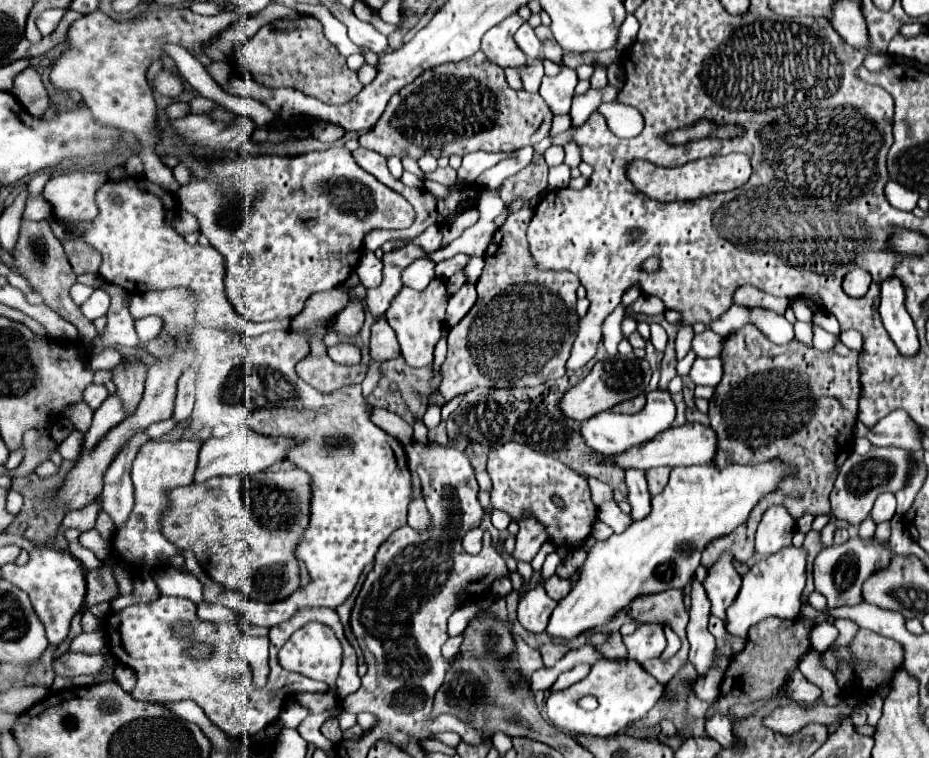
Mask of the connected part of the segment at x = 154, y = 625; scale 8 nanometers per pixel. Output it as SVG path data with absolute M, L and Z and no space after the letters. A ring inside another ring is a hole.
M160 596L152 604L136 604L128 606L120 612L116 612L118 618L118 634L124 652L128 654L124 660L126 664L136 672L138 684L130 692L136 700L146 700L146 702L178 702L178 700L192 700L196 702L206 716L216 724L220 730L224 730L228 736L252 736L254 732L264 730L266 726L272 724L282 712L282 706L286 704L286 698L290 694L298 692L324 692L328 690L326 682L316 682L308 676L302 676L298 672L288 672L280 666L278 662L278 652L280 648L288 642L288 638L308 620L318 620L328 624L342 642L344 648L344 660L342 660L342 670L336 680L338 696L346 698L348 694L356 692L360 688L360 676L358 676L358 658L352 648L352 644L344 636L344 626L340 624L340 618L336 610L332 608L300 608L292 620L282 622L280 626L270 628L270 678L264 688L254 688L250 682L250 670L242 668L242 660L238 658L236 646L242 640L242 630L236 624L210 624L210 622L200 622L196 618L196 604L188 598L174 598L174 596ZM186 620L192 622L194 634L190 640L178 640L172 638L170 634L170 624ZM190 644L208 644L210 656L206 660L198 660L192 656L186 656L186 650ZM222 710L226 710L226 716L220 716ZM216 718L216 720L214 720ZM220 718L220 720L218 720ZM234 722L256 722L256 728L234 728Z

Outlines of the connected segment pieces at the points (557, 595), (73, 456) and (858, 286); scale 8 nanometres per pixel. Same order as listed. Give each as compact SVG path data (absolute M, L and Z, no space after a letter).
M554 574L548 582L546 582L546 592L550 598L554 600L562 600L568 592L570 592L572 584L570 584L570 578L562 578L558 574Z
M72 430L72 434L70 434L66 440L62 440L62 442L58 444L58 452L62 454L62 458L66 458L66 460L78 460L78 454L80 454L80 440L82 440L82 438L84 438L82 432Z
M854 266L846 276L844 276L844 290L850 292L850 296L864 296L870 288L872 276L868 272L864 272L864 268Z

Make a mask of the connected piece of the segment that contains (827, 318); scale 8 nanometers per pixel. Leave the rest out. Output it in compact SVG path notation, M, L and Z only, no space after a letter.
M820 309L814 313L812 318L812 324L822 326L824 330L831 334L840 334L840 324L836 317L827 313L823 309Z

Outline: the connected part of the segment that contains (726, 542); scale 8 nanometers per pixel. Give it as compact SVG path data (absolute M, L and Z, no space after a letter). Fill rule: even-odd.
M748 326L726 336L722 360L724 378L716 386L708 410L710 428L718 440L712 464L724 468L730 464L752 466L782 460L784 466L792 464L796 474L766 494L744 524L722 538L714 538L702 550L702 564L706 568L710 568L724 550L732 552L736 560L748 562L754 556L754 532L760 516L772 504L782 504L794 518L802 514L828 514L828 492L832 490L836 472L852 454L854 426L858 422L858 352L848 350L842 342L826 352L804 346L796 338L788 346L776 346L758 328ZM798 454L806 460L806 468L798 464Z

